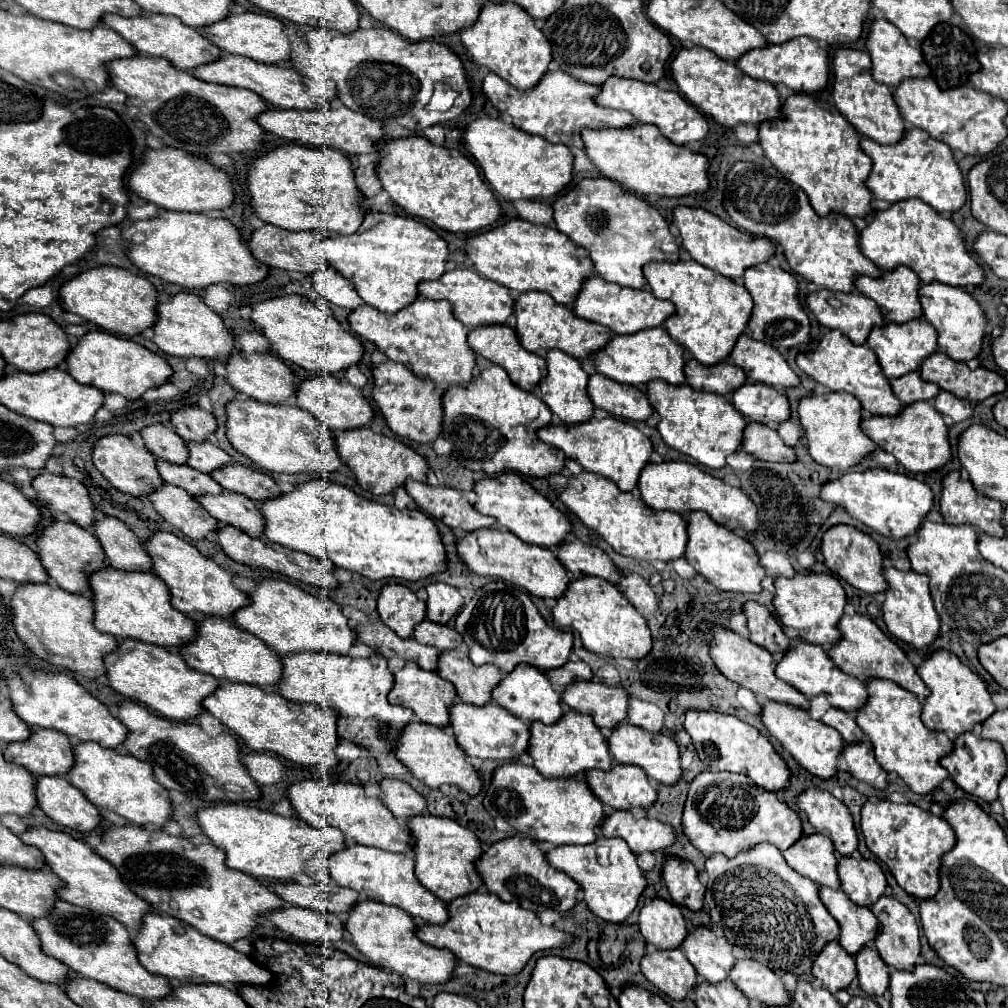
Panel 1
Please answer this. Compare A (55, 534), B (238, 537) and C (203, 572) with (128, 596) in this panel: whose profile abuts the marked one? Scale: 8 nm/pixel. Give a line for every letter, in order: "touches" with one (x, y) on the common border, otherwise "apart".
A: touches (90, 574)
B: apart
C: touches (169, 596)

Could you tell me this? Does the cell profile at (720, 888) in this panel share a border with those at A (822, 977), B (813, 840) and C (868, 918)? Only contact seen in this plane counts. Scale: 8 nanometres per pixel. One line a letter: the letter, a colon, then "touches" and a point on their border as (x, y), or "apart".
A: touches (819, 953)
B: touches (798, 872)
C: touches (829, 912)

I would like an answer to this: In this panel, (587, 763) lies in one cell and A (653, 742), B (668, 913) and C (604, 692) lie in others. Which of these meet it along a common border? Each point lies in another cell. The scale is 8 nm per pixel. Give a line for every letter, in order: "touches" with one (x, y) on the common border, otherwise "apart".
A: touches (609, 751)
B: apart
C: touches (584, 714)

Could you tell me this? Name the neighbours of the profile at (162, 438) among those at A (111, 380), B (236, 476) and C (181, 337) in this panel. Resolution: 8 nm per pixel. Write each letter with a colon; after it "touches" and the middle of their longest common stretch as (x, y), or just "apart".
A: apart
B: apart
C: apart

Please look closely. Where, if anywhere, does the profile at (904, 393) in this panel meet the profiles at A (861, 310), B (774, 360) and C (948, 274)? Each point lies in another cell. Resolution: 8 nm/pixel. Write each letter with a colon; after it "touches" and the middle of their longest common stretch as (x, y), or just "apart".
A: apart
B: apart
C: apart

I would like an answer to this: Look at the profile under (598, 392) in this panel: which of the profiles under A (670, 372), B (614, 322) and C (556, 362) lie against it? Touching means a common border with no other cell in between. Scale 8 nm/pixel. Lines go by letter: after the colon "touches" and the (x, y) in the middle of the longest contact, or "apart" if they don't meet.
A: touches (617, 381)
B: apart
C: touches (588, 394)

